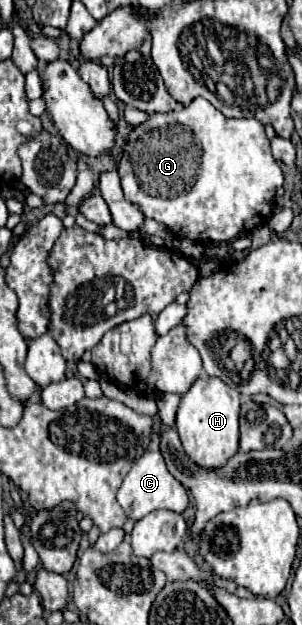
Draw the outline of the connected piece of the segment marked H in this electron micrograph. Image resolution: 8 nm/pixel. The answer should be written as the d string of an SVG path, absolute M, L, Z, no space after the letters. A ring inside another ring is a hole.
M210 375L196 379L196 383L192 383L192 387L182 395L176 413L176 429L186 455L200 467L222 467L238 451L238 413L238 391L232 391L232 387L228 387L222 379Z

